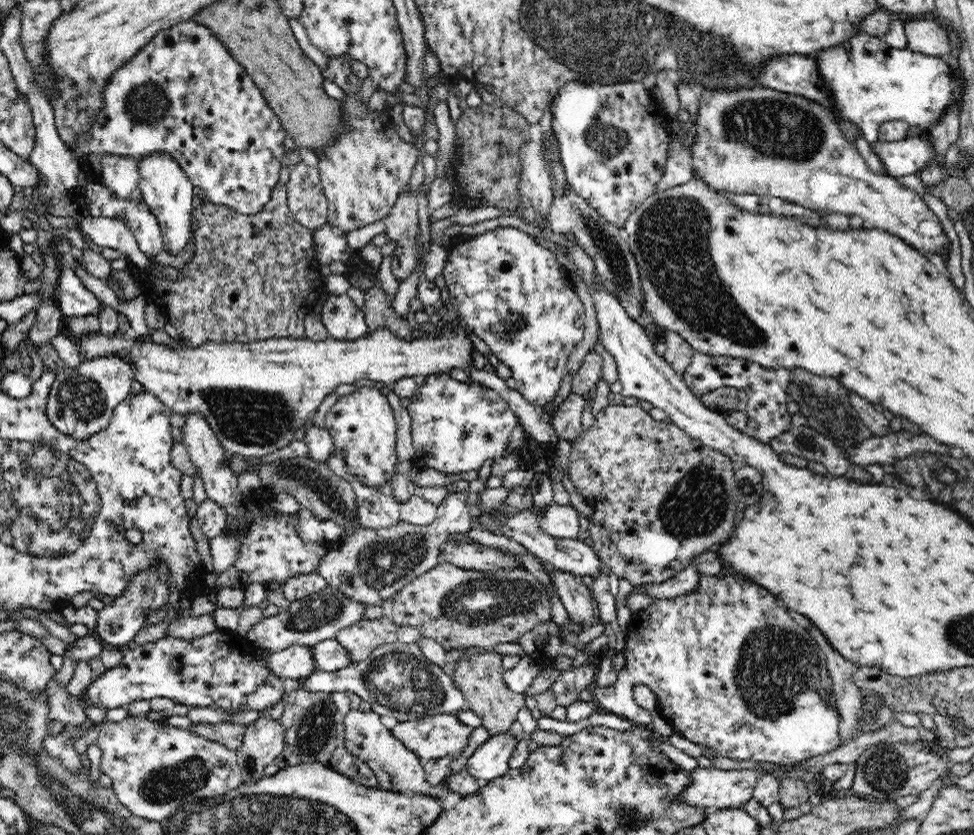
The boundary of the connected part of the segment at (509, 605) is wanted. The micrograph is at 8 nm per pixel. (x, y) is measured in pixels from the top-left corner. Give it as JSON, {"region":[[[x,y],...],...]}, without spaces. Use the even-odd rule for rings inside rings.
{"region":[[[439,562],[416,580],[405,585],[396,596],[382,601],[383,617],[399,627],[414,627],[423,638],[436,640],[446,651],[470,647],[494,651],[498,644],[516,643],[534,626],[551,618],[551,599],[547,587],[537,582],[527,569],[500,569],[496,572],[477,572],[461,569],[449,562]]]}

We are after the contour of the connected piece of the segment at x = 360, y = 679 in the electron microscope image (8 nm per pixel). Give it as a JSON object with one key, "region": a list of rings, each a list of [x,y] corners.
{"region":[[[398,641],[382,644],[370,659],[350,664],[336,672],[313,672],[301,680],[301,689],[310,692],[354,692],[366,702],[378,702],[392,712],[376,712],[380,716],[394,716],[400,722],[416,721],[435,715],[456,715],[466,709],[466,699],[454,684],[452,675],[429,661],[416,643],[400,644]]]}

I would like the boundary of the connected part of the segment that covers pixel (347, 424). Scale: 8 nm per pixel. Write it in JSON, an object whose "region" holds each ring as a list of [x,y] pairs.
{"region":[[[358,387],[355,392],[341,396],[325,416],[325,426],[328,434],[332,435],[334,450],[344,450],[344,462],[347,472],[356,476],[358,481],[368,487],[379,488],[384,482],[391,481],[396,470],[397,424],[394,411],[387,396],[382,395],[376,387]]]}

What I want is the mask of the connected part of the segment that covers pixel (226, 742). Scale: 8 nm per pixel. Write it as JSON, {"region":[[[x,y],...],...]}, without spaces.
{"region":[[[230,722],[221,724],[190,723],[189,731],[195,733],[196,736],[219,742],[229,749],[238,751],[244,740],[246,727]]]}

